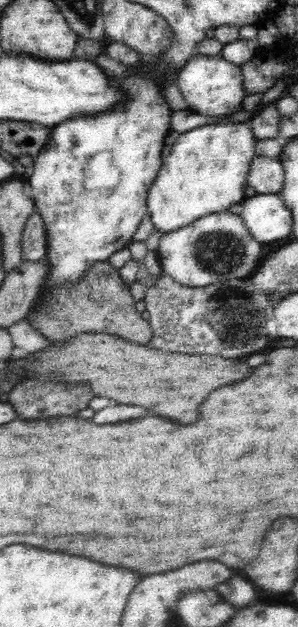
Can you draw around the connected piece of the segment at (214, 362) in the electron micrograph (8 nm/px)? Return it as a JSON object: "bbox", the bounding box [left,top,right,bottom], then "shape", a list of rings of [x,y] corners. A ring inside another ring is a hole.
{"bbox":[25,333,249,423],"shape":[[[83,333],[81,337],[75,337],[67,343],[59,345],[49,345],[33,355],[29,355],[29,361],[25,363],[25,377],[51,377],[57,381],[67,381],[67,383],[91,383],[93,393],[99,397],[109,397],[119,405],[139,405],[149,409],[155,415],[179,421],[179,423],[189,423],[193,417],[197,417],[197,409],[201,407],[201,401],[213,391],[219,389],[221,385],[229,385],[229,381],[241,381],[241,377],[249,377],[249,365],[243,361],[231,361],[231,359],[221,359],[221,357],[211,357],[211,355],[185,355],[185,353],[163,353],[164,349],[149,349],[147,345],[131,343],[119,336],[107,333]],[[123,369],[137,369],[141,373],[119,373]]]}

